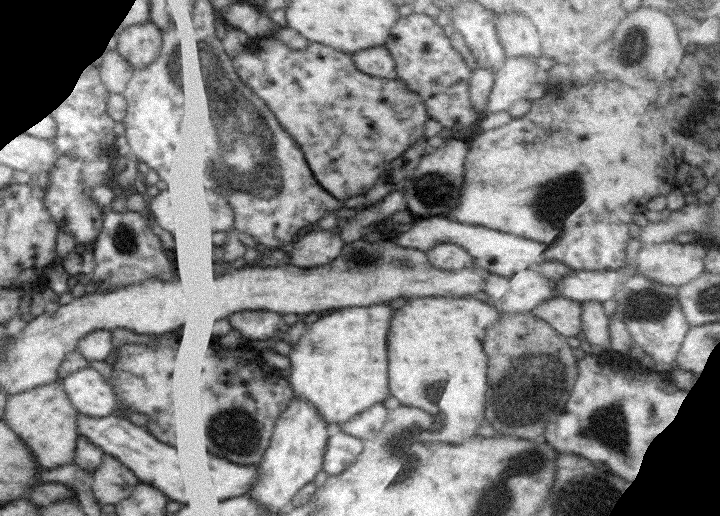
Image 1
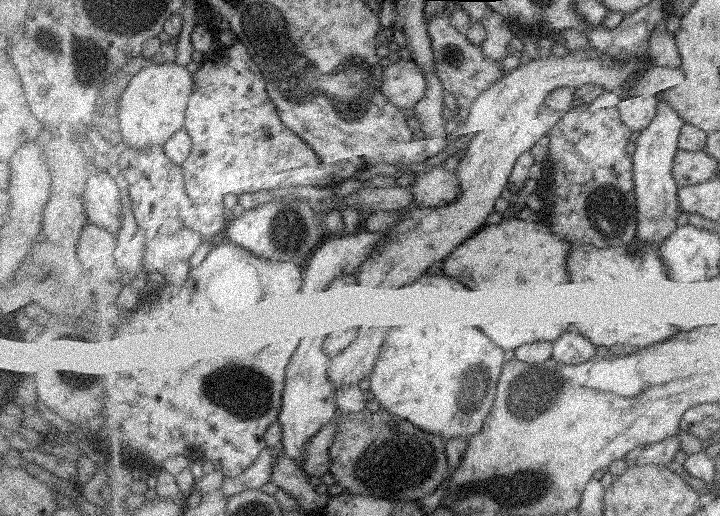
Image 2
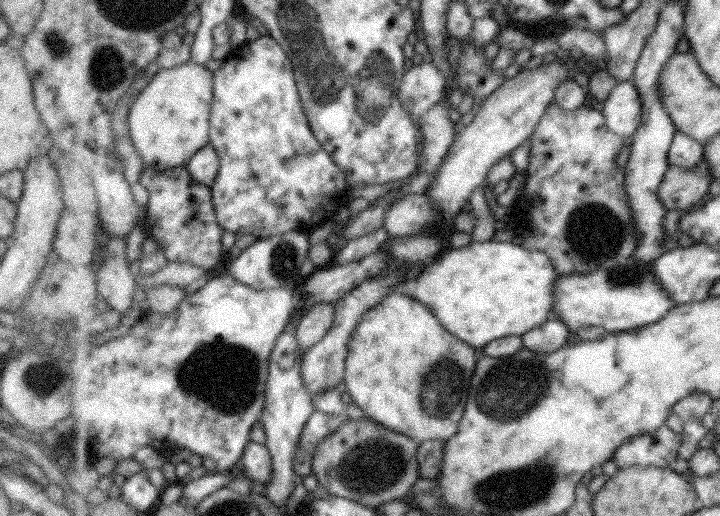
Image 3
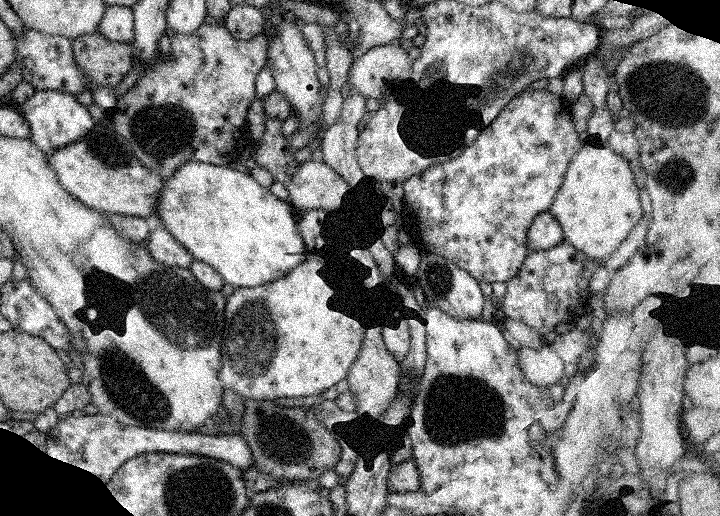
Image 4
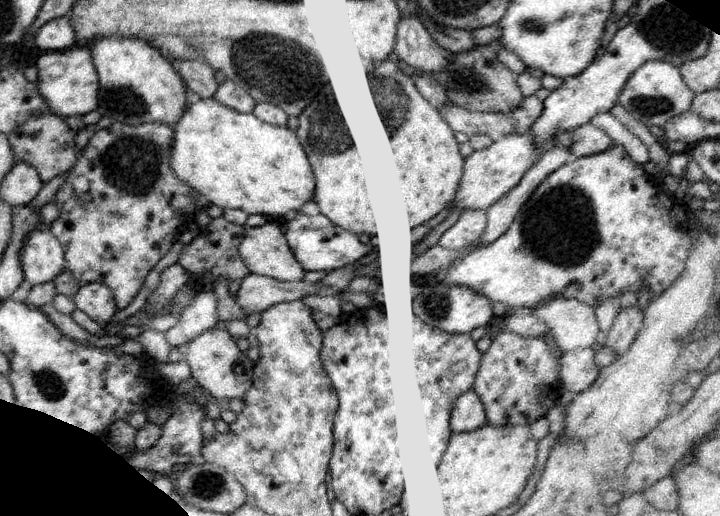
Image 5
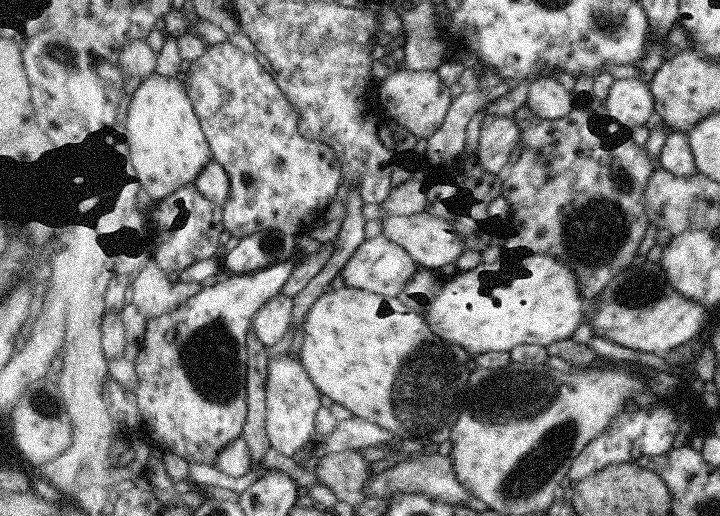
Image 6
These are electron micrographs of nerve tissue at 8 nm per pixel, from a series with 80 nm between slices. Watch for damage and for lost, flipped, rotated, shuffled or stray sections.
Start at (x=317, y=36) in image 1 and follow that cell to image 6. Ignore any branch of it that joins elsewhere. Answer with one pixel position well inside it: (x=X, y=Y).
(x=168, y=138)

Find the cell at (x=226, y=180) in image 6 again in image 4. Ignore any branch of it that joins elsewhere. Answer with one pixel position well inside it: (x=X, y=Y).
(x=543, y=233)

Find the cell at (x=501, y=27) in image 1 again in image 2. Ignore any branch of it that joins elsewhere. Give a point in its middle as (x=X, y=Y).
(x=98, y=250)

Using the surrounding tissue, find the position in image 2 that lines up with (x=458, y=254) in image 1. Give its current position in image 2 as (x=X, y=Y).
(x=339, y=343)

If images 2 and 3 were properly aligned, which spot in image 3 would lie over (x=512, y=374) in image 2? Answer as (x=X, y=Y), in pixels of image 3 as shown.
(x=487, y=372)

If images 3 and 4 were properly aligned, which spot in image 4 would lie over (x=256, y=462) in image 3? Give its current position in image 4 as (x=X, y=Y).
(x=396, y=479)

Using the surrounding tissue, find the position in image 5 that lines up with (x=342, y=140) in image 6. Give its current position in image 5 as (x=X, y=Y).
(x=302, y=371)

